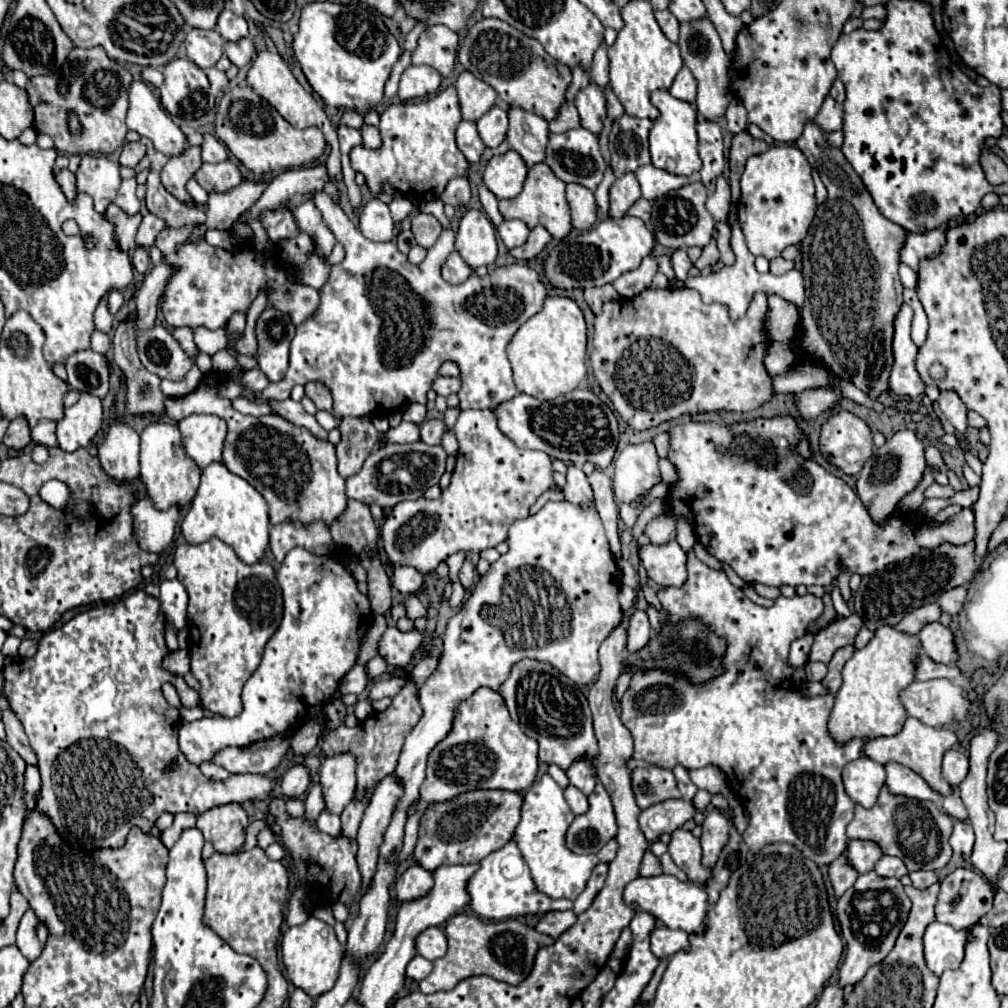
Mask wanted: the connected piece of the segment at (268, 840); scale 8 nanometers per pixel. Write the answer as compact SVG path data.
M266 828L266 830L262 830L262 832L258 834L258 846L260 846L260 848L268 848L270 844L274 844L274 842L278 842L278 840L280 840L280 834L274 832L272 828Z

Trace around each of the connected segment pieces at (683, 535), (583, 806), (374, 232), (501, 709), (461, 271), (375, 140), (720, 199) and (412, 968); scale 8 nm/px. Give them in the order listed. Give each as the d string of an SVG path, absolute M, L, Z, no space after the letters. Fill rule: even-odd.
M678 520L678 544L680 544L680 548L688 554L692 548L694 548L694 544L696 544L696 536L694 536L694 532L692 532L692 528L690 528L690 524L686 522L686 520Z
M568 786L566 790L564 790L564 796L566 796L566 800L568 800L568 804L570 804L570 808L572 808L572 812L578 816L578 814L584 814L586 810L588 810L588 798L578 790L578 788L574 788L574 786Z
M372 198L360 214L360 232L372 242L390 242L394 238L394 220L388 204Z
M478 688L472 698L460 704L460 714L454 720L454 728L450 730L450 734L430 752L428 776L420 788L422 802L418 806L418 812L408 818L402 848L390 856L390 862L404 862L408 856L412 856L418 840L420 816L430 802L444 802L462 792L478 788L524 792L534 782L536 770L538 742L526 736L518 728L518 724L514 724L498 692L492 692L490 688Z
M456 250L442 264L442 278L450 284L462 284L470 274L472 274L472 268L460 258Z
M362 126L362 140L364 140L364 146L374 150L374 148L380 148L382 146L382 138L380 138L380 132L378 128L374 126Z
M718 180L716 190L706 200L706 210L714 216L716 222L726 222L730 210L730 186L726 180Z
M416 956L406 968L406 976L412 980L418 980L418 982L424 980L430 972L432 972L432 962L426 960L424 956Z

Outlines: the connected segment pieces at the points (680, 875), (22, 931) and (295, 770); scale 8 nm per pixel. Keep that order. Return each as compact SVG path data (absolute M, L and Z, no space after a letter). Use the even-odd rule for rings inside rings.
M668 852L660 856L660 862L662 862L662 870L664 870L664 874L672 874L672 876L676 876L678 880L688 880L686 874L684 874L684 870L680 870L680 868L674 864L674 860L670 858Z
M28 908L20 920L20 926L18 926L18 940L16 940L16 946L20 948L20 952L28 958L28 960L36 960L42 952L42 944L36 936L36 926L38 926L38 916L34 914L32 908Z
M296 764L282 776L282 782L280 782L282 796L284 798L300 798L306 794L310 782L312 780L310 780L308 768L304 764Z

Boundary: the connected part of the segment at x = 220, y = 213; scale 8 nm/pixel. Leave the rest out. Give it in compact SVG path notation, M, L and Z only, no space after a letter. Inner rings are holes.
M242 182L238 188L232 188L224 194L210 194L208 200L208 210L206 210L206 222L194 226L190 240L200 240L204 238L206 230L228 230L238 216L248 210L264 192L266 182Z

